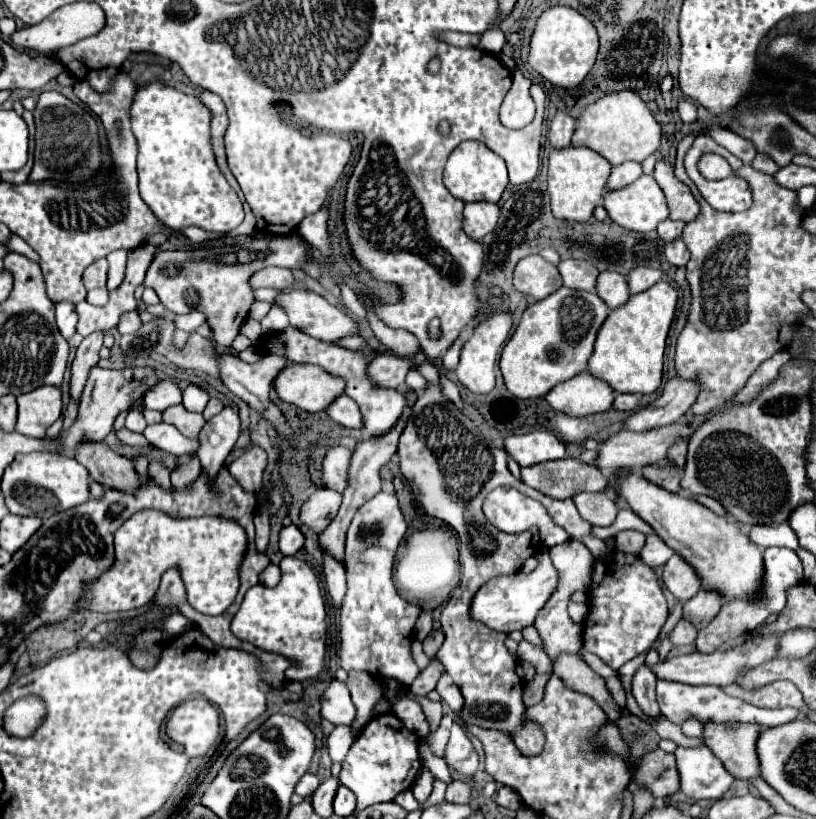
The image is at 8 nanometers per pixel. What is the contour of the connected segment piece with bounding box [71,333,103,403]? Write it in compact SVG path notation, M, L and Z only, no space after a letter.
M93 333L85 337L77 349L77 357L71 365L71 399L81 403L81 393L85 389L91 369L99 361L99 349L103 347L103 333Z

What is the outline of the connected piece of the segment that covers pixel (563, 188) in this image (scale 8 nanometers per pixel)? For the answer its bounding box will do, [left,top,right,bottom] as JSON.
[547,147,611,221]

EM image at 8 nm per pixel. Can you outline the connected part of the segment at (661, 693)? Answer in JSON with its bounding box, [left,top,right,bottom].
[656,679,799,727]

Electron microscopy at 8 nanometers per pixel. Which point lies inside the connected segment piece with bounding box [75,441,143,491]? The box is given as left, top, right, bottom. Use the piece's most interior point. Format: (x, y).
(105, 466)

